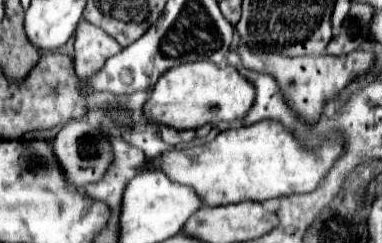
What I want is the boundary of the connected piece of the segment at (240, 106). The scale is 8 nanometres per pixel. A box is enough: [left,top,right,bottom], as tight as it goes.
[144,61,254,131]

